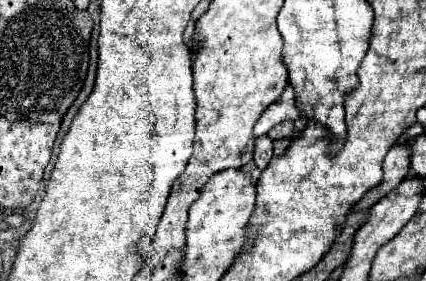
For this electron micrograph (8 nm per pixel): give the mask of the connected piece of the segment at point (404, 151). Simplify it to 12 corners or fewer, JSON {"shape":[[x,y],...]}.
{"shape":[[408,141],[396,143],[384,159],[384,177],[368,191],[354,211],[366,211],[388,191],[396,189],[406,173]]}

